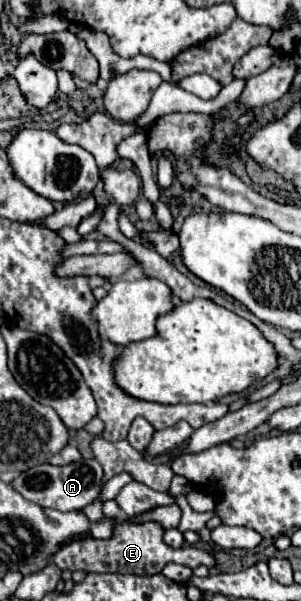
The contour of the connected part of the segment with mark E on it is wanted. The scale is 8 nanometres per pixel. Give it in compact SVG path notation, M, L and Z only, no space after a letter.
M121 520L113 528L113 536L109 540L93 540L87 536L85 540L69 540L69 544L61 544L61 548L51 556L51 560L61 570L85 570L85 572L121 572L121 574L159 574L165 564L175 562L189 568L197 568L199 564L213 566L215 560L205 550L199 550L195 546L183 546L183 548L169 548L163 540L165 528L161 524L153 524L147 520L145 524L137 524L133 520Z

